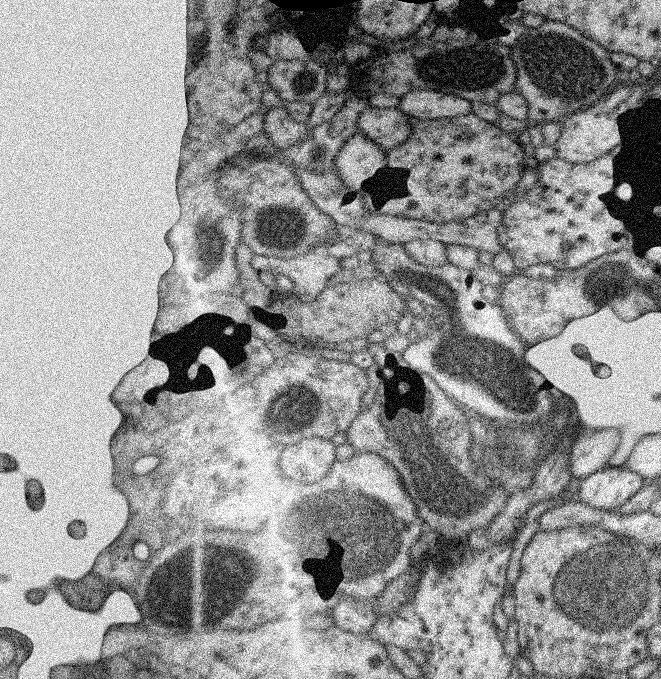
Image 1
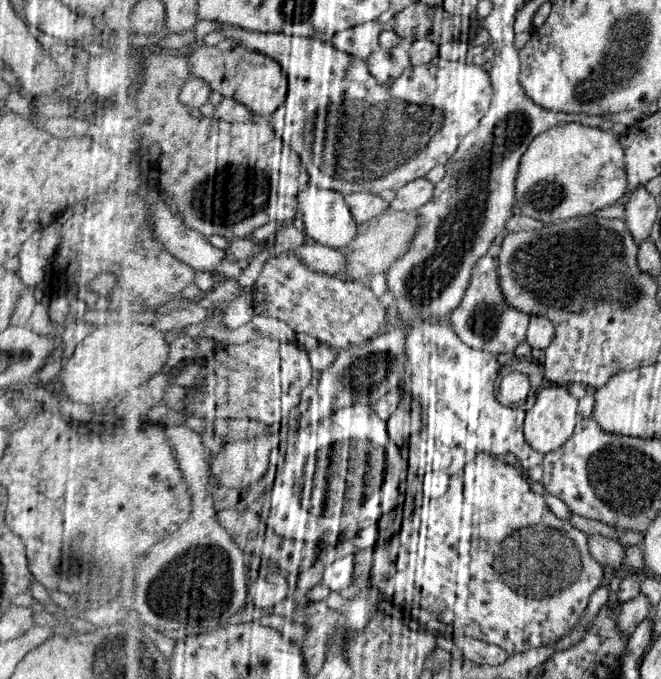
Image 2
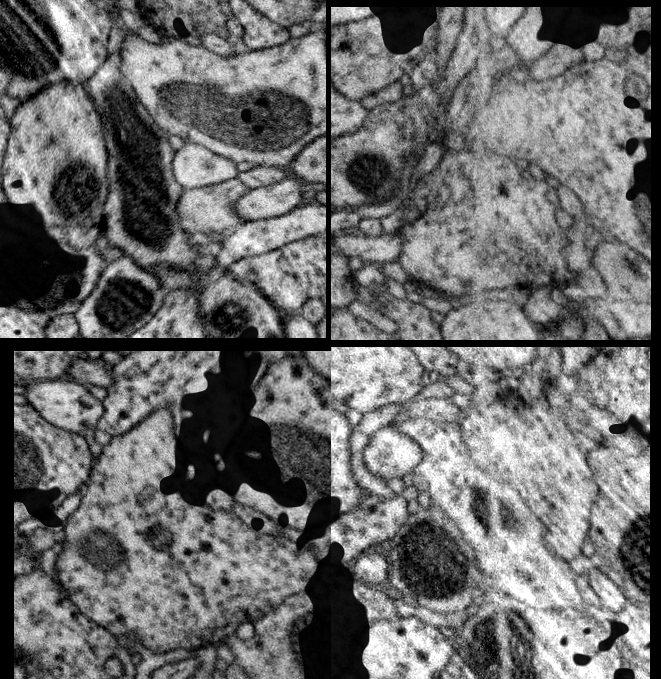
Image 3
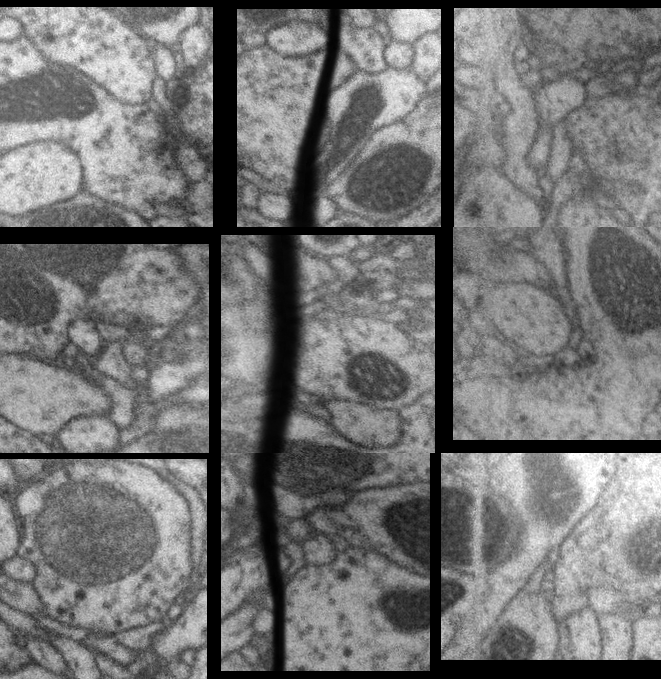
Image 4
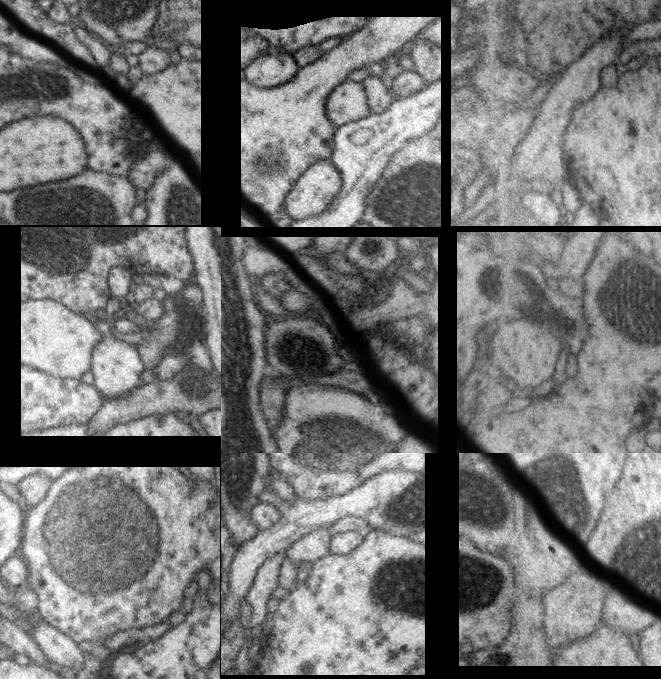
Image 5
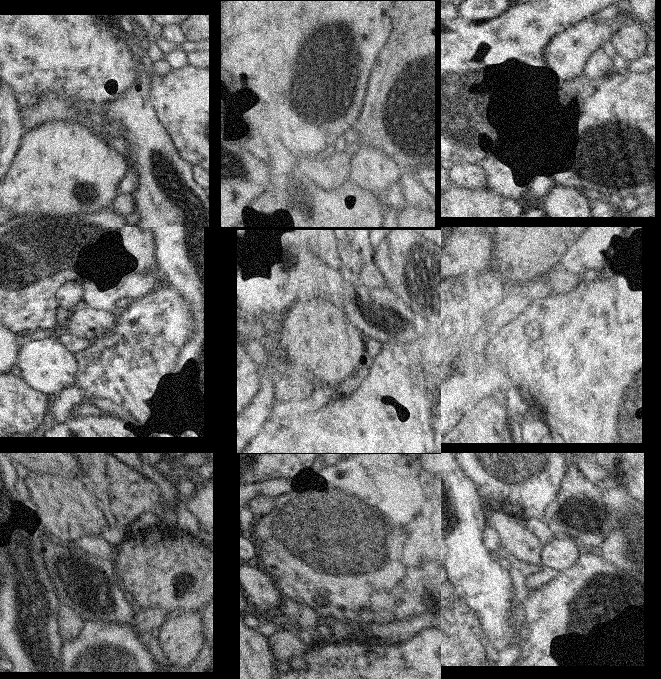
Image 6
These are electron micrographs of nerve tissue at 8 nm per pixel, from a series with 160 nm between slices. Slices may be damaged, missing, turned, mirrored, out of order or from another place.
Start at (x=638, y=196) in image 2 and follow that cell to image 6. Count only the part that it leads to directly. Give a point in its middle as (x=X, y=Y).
(x=10, y=134)

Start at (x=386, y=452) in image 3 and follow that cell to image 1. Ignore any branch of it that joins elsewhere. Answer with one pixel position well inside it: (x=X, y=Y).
(x=309, y=461)

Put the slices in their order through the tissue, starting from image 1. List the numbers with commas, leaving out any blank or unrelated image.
1, 4, 5, 6, 2, 3

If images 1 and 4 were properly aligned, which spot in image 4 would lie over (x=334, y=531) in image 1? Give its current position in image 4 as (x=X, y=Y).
(x=335, y=466)

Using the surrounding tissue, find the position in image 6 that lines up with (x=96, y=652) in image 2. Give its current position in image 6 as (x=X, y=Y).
(x=308, y=179)

